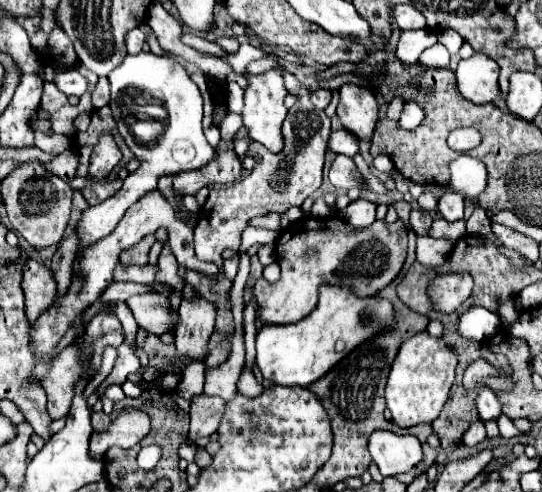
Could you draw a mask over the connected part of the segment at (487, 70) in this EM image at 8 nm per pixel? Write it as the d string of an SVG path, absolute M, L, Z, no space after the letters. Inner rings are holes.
M476 53L470 59L462 59L456 69L458 89L462 97L476 105L500 103L502 91L498 87L498 65L484 53Z

